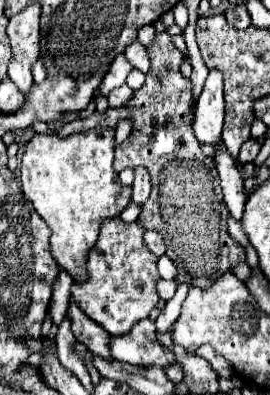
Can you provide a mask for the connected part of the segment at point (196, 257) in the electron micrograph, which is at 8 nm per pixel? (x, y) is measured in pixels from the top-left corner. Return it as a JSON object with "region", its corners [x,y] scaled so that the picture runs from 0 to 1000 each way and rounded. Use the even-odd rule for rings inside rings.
{"region":[[[578,81],[570,106],[541,122],[556,142],[556,177],[541,187],[541,213],[496,233],[496,243],[452,268],[452,273],[400,273],[385,289],[348,284],[326,299],[281,299],[222,329],[222,339],[259,344],[296,329],[333,329],[348,319],[430,319],[452,299],[489,304],[489,339],[426,375],[430,438],[448,435],[470,420],[533,420],[556,435],[563,451],[563,491],[526,522],[511,562],[526,562],[548,582],[578,582],[607,597],[615,608],[615,648],[659,673],[659,704],[652,719],[696,719],[696,724],[778,724],[815,694],[852,689],[859,673],[889,658],[904,658],[904,633],[896,623],[859,608],[844,592],[837,552],[844,552],[844,527],[822,506],[822,476],[815,476],[815,451],[800,441],[793,405],[756,395],[741,359],[726,359],[726,344],[711,339],[711,213],[696,197],[667,187],[667,157],[674,137],[652,127],[637,111],[637,96],[622,81]]]}

